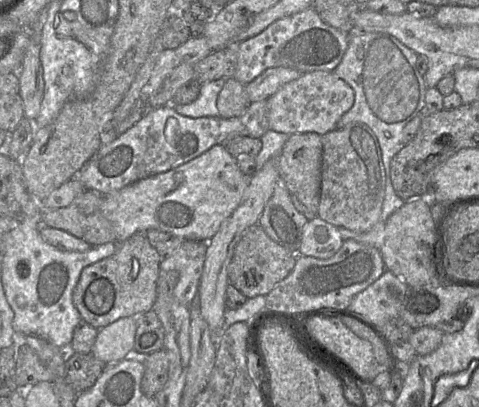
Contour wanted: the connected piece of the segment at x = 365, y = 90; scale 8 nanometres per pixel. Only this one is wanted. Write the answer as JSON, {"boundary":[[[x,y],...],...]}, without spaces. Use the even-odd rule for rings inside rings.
{"boundary":[[[354,30],[354,33],[349,34],[348,47],[341,62],[331,71],[335,77],[345,81],[353,89],[355,96],[352,107],[340,118],[336,130],[352,122],[369,126],[378,139],[385,170],[384,200],[378,222],[366,232],[338,227],[343,240],[353,239],[380,250],[387,219],[405,203],[393,189],[390,163],[392,158],[406,146],[403,138],[404,127],[425,108],[427,86],[424,77],[416,68],[417,56],[417,53],[389,34],[355,32]]]}

